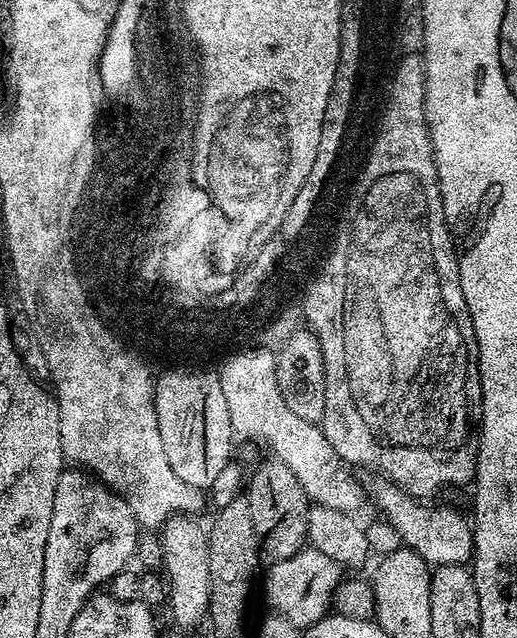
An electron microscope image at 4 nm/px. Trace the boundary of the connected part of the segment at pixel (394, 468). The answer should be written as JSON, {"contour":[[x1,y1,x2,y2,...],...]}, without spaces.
{"contour":[[406,57,397,62,394,68,396,72,392,75,392,88,386,93,386,100,393,106,388,107,388,119,384,119,384,131,380,131,380,143,376,143,376,151,372,151,372,163,368,163,368,171,364,171,364,179,360,179,360,187,356,187,356,203,352,203,350,221,353,224,353,235,349,256,351,282,348,287,347,328,342,332,344,339,342,357,348,361,346,368,348,375,352,375,352,395,356,395,356,403,360,403,360,415,364,415,364,423,368,423,368,427,372,427,372,435,376,435,376,443,368,443,368,447,376,447,376,451,368,451,368,459,372,459,372,469,377,472,385,471,388,474,385,476,396,486,401,487,407,495,424,497,420,495,432,495,439,487,456,487,459,483,471,484,476,478,478,431,474,426,474,405,480,401,480,370,472,318,466,309,466,297,462,297,458,252,444,220,440,182,436,162,432,156,428,122,424,119,423,64]]}

